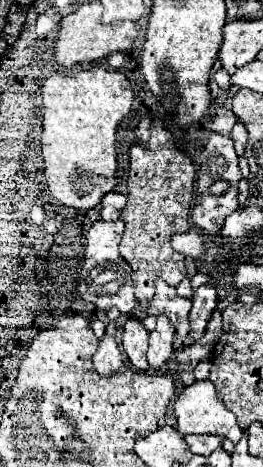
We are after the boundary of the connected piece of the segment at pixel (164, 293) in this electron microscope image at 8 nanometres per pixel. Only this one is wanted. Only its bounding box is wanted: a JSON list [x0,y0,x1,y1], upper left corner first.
[147,279,191,337]

